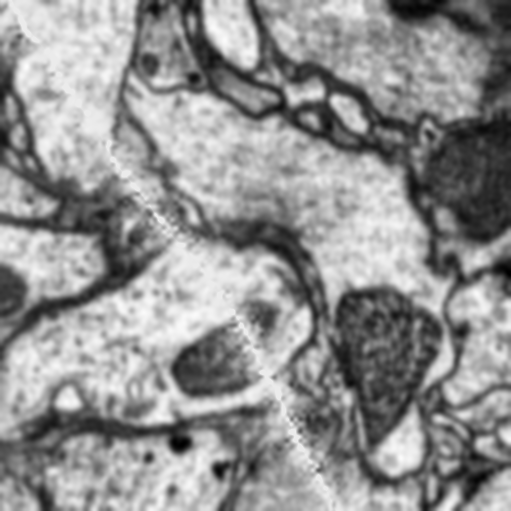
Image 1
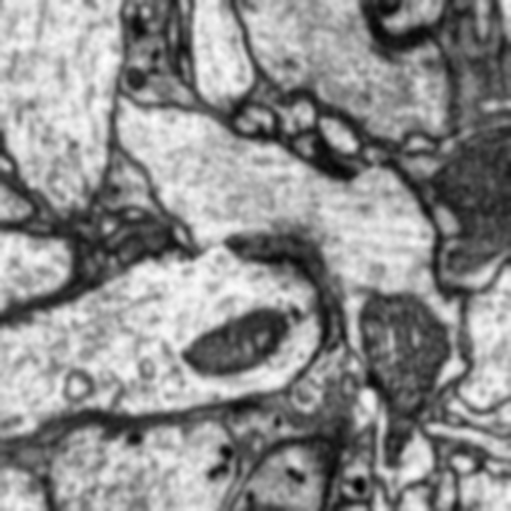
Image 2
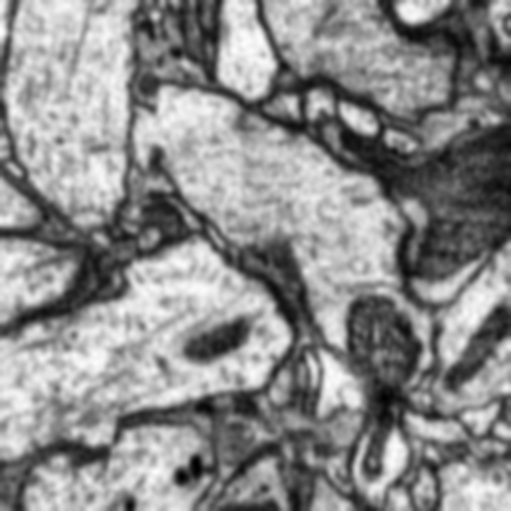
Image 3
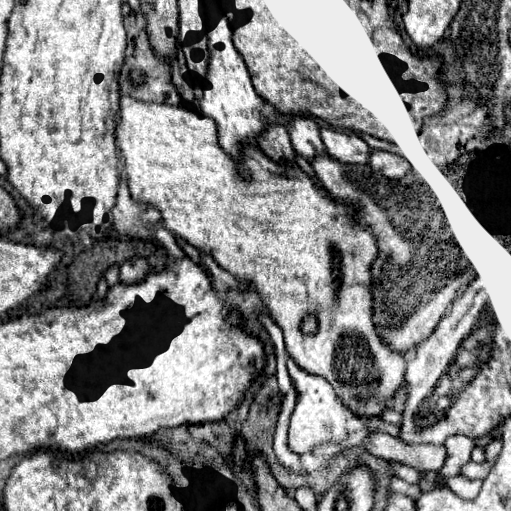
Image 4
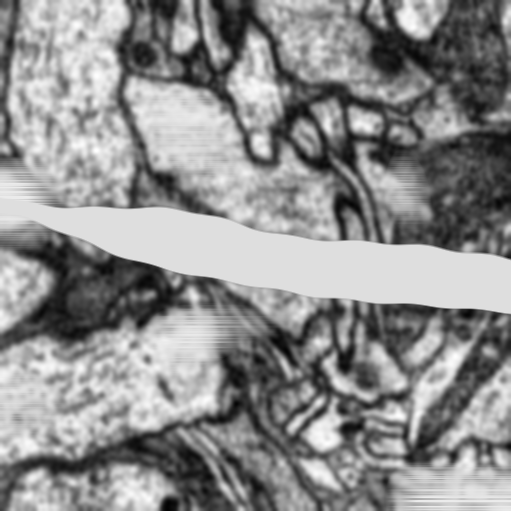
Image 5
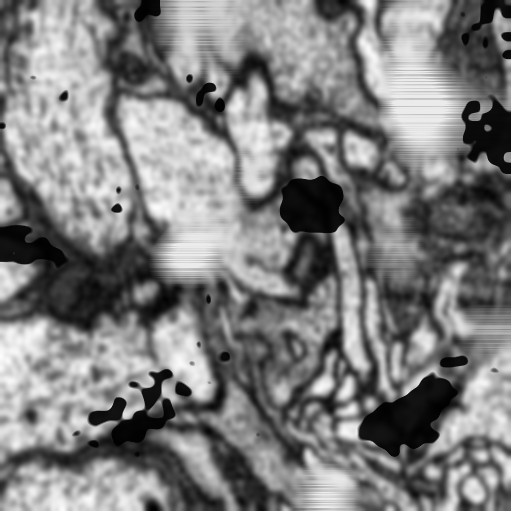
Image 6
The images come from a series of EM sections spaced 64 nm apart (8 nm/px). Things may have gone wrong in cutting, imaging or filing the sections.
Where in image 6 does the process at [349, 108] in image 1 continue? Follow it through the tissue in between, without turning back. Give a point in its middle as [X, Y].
[360, 152]

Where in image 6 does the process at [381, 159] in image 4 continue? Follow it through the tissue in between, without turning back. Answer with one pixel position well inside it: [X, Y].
[389, 171]

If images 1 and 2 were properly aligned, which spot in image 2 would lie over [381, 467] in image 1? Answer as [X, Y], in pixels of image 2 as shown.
[403, 467]

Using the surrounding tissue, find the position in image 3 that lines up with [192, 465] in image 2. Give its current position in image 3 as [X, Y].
[176, 459]

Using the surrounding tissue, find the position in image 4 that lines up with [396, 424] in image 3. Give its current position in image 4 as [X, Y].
[375, 450]

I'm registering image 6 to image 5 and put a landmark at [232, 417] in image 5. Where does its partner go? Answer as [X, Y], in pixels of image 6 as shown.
[235, 403]

